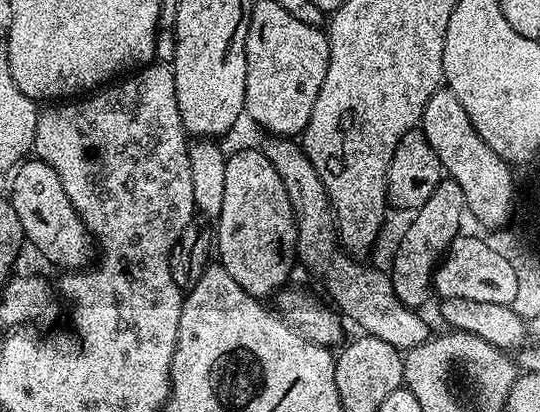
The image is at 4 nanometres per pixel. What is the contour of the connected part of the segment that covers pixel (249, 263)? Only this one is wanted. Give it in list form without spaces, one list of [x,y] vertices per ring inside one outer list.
[[[265,150],[227,154],[224,169],[224,209],[220,209],[216,223],[216,255],[218,251],[222,258],[219,259],[220,266],[228,269],[228,273],[232,273],[232,281],[236,281],[236,285],[240,285],[250,295],[273,296],[287,282],[285,279],[289,277],[294,263],[296,267],[298,230],[294,228],[294,214],[288,201],[288,193],[284,193],[284,181],[280,181],[280,173],[276,173],[272,161],[268,161]]]

